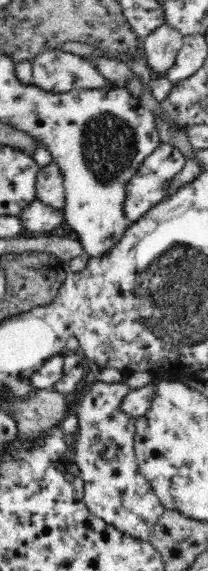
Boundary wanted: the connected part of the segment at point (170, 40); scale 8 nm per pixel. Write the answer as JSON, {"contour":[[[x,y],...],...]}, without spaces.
{"contour":[[[166,23],[159,26],[153,34],[143,37],[141,50],[145,53],[146,64],[154,72],[154,76],[166,76],[175,64],[183,42],[184,37]]]}

